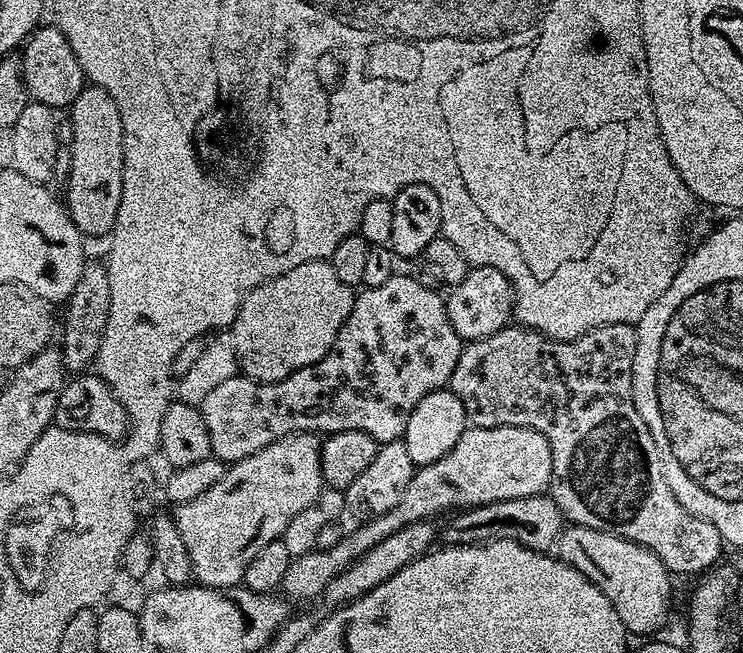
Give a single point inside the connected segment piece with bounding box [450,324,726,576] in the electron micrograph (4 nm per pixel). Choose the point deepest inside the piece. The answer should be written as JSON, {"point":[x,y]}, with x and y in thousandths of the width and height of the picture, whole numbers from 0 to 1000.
{"point":[817,724]}

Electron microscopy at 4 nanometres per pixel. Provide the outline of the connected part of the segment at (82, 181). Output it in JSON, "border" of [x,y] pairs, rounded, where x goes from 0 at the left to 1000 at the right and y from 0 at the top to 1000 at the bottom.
{"border":[[[116,132],[110,136],[105,150],[100,150],[100,156],[94,162],[96,172],[94,188],[98,196],[98,217],[94,225],[97,245],[93,243],[89,251],[93,257],[93,270],[89,277],[89,286],[92,286],[89,317],[97,331],[100,346],[105,346],[105,352],[114,363],[144,363],[151,354],[159,328],[159,315],[164,309],[164,266],[167,265],[164,181],[159,175],[159,162],[153,156],[153,150],[148,150],[148,144],[143,144],[143,138],[128,132]]]}

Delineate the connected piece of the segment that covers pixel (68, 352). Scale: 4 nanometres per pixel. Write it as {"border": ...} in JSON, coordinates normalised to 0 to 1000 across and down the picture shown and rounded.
{"border":[[[117,397],[106,421],[105,436],[89,461],[92,478],[83,508],[81,534],[85,542],[87,565],[97,573],[117,568],[122,554],[133,547],[137,518],[148,481],[148,426],[144,403],[139,398]]]}

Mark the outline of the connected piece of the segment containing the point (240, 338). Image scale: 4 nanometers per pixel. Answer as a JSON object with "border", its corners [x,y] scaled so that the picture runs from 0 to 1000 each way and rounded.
{"border":[[[440,397],[413,398],[406,401],[406,407],[396,407],[396,413],[385,413],[385,420],[349,435],[323,464],[318,490],[310,504],[322,568],[336,582],[366,588],[412,560],[427,557],[445,536],[458,501],[472,481],[475,458],[475,443],[455,427],[455,420],[450,420],[450,407]]]}

